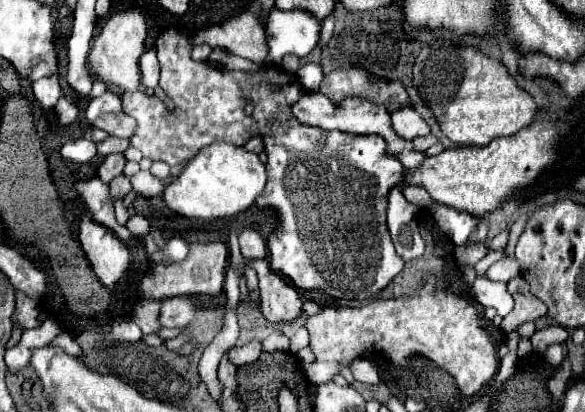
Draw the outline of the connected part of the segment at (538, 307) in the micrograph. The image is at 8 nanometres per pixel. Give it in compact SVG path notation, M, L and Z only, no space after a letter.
M517 276L507 286L509 286L509 294L515 300L515 306L501 322L503 332L509 334L515 326L519 326L519 324L523 324L527 320L537 320L537 318L547 314L547 306L539 298L535 298L531 294L531 290L527 288L527 280Z

